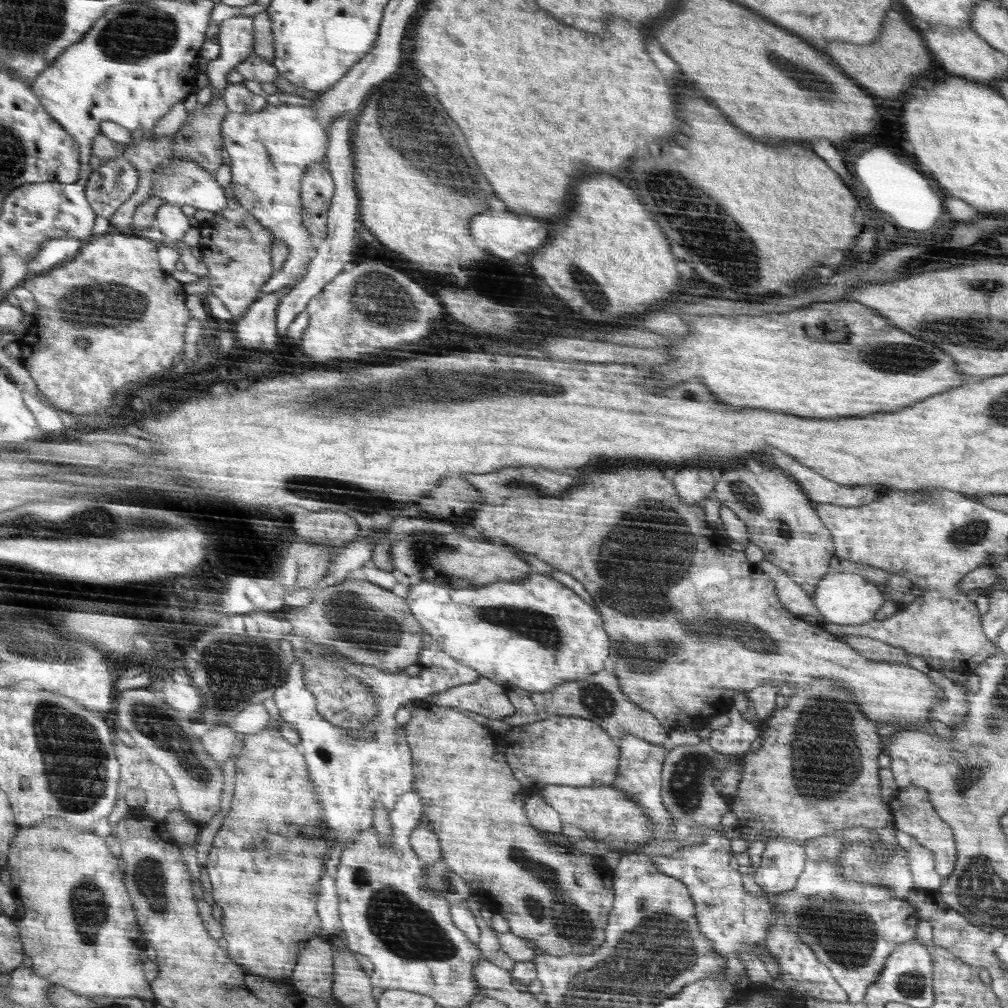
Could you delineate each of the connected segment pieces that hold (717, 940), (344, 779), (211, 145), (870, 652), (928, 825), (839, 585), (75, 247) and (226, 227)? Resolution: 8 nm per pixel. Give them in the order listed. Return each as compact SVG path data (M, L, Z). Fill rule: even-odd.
M701 824L700 826L690 826L692 836L707 836L706 843L693 846L679 846L679 849L670 856L656 856L651 858L659 871L667 875L676 877L686 884L690 896L694 900L694 908L697 910L698 928L702 936L708 940L711 947L719 954L730 956L738 954L742 949L751 947L754 943L765 941L769 935L770 928L775 920L784 916L786 924L790 930L798 934L802 943L806 943L816 955L816 960L820 960L830 973L832 978L846 991L848 1001L864 1002L865 995L871 984L876 983L880 977L886 959L895 948L902 943L910 943L918 939L917 925L921 918L917 915L914 906L908 905L903 899L894 897L889 886L881 884L870 884L869 882L858 882L857 880L847 880L841 875L841 862L838 857L846 843L864 843L870 845L875 855L887 861L893 857L893 848L879 844L875 829L857 826L839 830L828 836L817 836L806 841L812 841L819 852L825 854L823 860L808 860L806 858L805 867L798 877L796 886L789 891L779 893L771 898L754 897L744 891L742 886L742 874L739 870L730 867L730 840L722 835L718 835L712 830L712 826Z
M318 652L322 658L332 658L340 668L347 670L352 676L364 681L369 689L377 696L378 714L369 720L368 725L360 730L345 730L339 726L334 726L326 721L323 716L318 714L315 709L315 698L306 688L302 680L302 666L292 664L288 669L286 682L277 689L272 690L270 694L276 706L278 707L283 722L290 725L300 736L299 746L306 752L306 764L310 764L310 780L314 780L316 792L318 792L318 802L322 804L322 812L326 812L326 826L330 826L330 832L326 834L327 843L330 846L336 846L338 842L351 844L357 840L363 831L369 831L373 824L373 806L376 803L382 803L389 811L397 804L398 796L413 792L413 780L415 780L413 759L408 745L407 736L402 726L394 720L394 712L400 707L402 702L412 700L412 698L396 698L392 696L390 688L390 674L378 670L374 666L350 666L346 662L338 662L332 654Z
M210 87L212 95L220 95L220 97L212 99L206 105L199 105L193 112L187 110L188 117L186 117L186 122L175 135L177 142L173 144L175 146L173 158L168 158L166 163L169 163L172 159L190 159L212 174L216 174L216 170L220 168L220 164L222 164L222 160L224 160L224 158L222 158L223 136L220 136L220 122L224 122L225 116L229 114L229 108L223 99L224 92L215 94L214 87Z
M840 635L838 639L871 661L890 661L891 663L902 663L908 665L908 652L903 648L890 646L881 640L852 635Z
M909 786L899 789L889 802L889 808L893 813L894 827L912 836L924 848L931 850L935 871L943 881L948 879L957 864L956 837L951 826L941 819L940 814L933 807L926 788Z
M831 572L817 584L812 602L818 608L818 617L823 624L857 625L873 621L874 613L887 600L884 600L879 586L866 582L864 576L848 572Z
M57 238L43 244L38 256L31 260L30 276L38 277L61 267L78 256L88 242L79 238Z
M236 198L228 200L225 210L214 213L211 221L200 224L202 262L207 266L210 290L237 320L256 302L261 288L273 276L274 236L244 208Z

